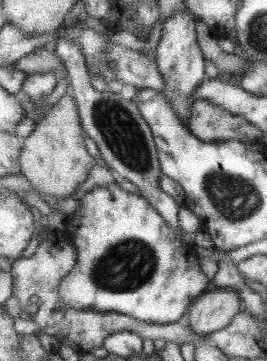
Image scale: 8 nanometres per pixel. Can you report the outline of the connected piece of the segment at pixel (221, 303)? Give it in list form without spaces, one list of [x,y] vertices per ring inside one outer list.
[[[211,286],[190,304],[184,322],[192,333],[207,336],[224,329],[242,310],[242,302],[234,288]]]

